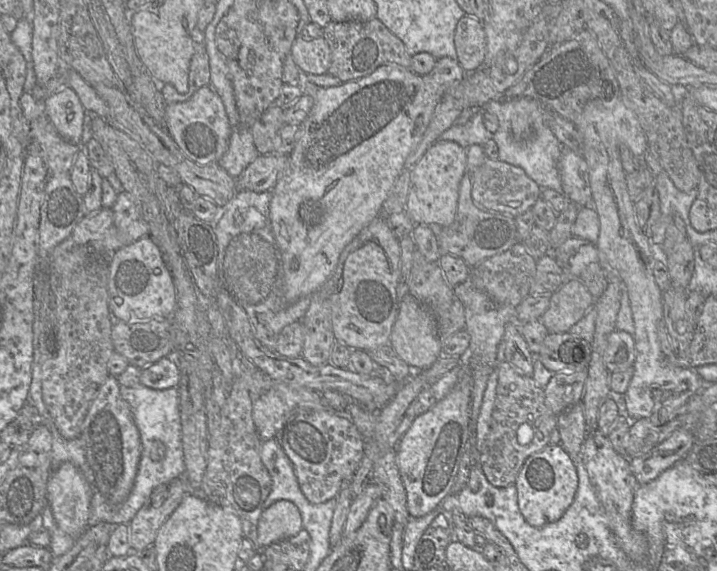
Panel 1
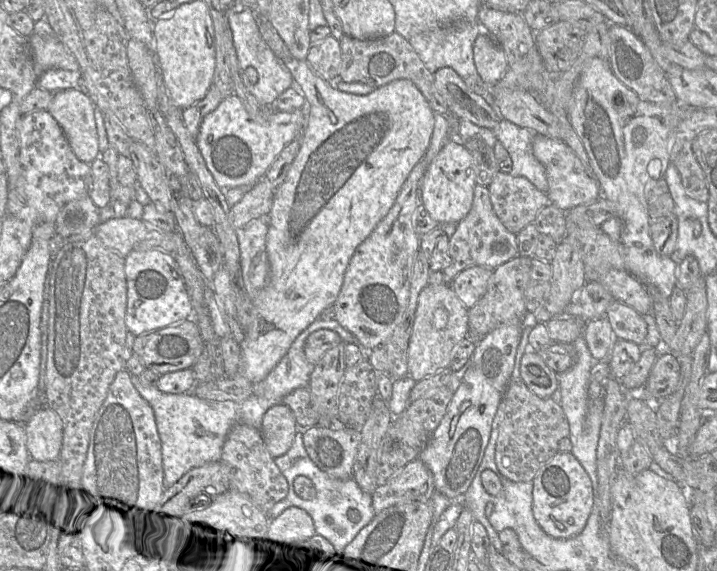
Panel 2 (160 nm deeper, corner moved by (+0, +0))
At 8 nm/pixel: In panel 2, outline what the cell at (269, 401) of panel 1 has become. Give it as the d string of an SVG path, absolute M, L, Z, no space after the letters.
M277 404L264 414L259 431L270 456L276 460L288 452L300 430L290 409Z

